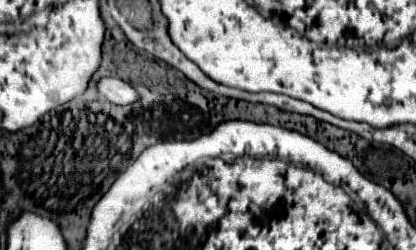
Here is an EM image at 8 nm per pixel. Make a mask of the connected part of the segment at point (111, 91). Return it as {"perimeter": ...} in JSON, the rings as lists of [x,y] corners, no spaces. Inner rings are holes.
{"perimeter":[[[117,77],[101,79],[99,91],[103,97],[107,97],[115,105],[131,105],[131,103],[139,101],[139,93],[129,83],[125,83],[123,79],[117,79]]]}

